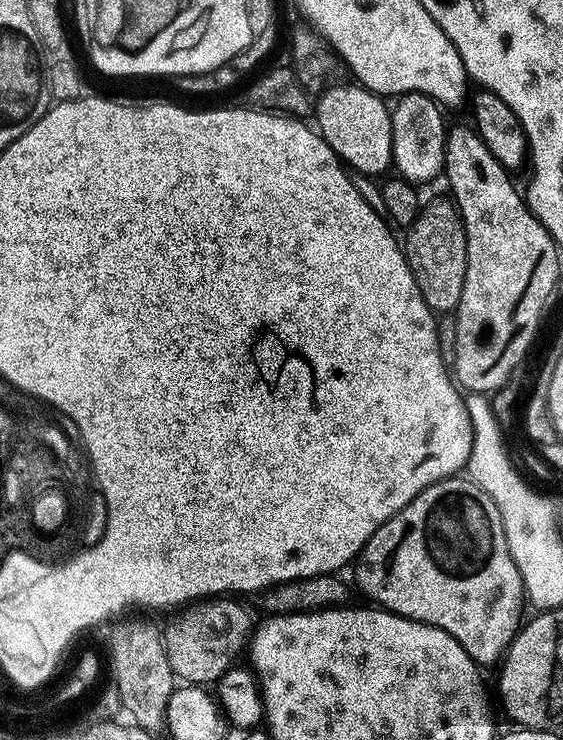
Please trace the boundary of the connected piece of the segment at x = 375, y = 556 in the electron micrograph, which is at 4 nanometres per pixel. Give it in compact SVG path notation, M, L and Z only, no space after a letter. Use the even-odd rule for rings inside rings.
M419 496L413 504L404 507L393 520L380 527L374 538L370 538L370 542L364 547L362 561L364 560L365 566L368 567L369 574L380 575L384 580L389 579L388 584L374 585L372 592L381 600L377 601L387 611L395 612L397 616L404 616L408 620L418 620L446 629L468 649L477 664L499 665L507 657L508 647L519 634L522 621L525 619L524 580L516 580L516 572L512 572L512 580L496 580L496 576L488 580L488 576L480 574L480 580L472 580L472 584L460 584L460 580L448 580L448 584L444 584L448 592L444 592L444 596L432 596L432 588L440 588L440 584L432 584L430 577L424 574L427 573L428 566L438 562L433 552L433 541L428 533L422 530L422 521L428 517L429 506L429 497ZM392 563L396 563L400 568L417 568L420 571L417 573L420 574L392 576ZM416 584L420 584L419 591L412 592Z

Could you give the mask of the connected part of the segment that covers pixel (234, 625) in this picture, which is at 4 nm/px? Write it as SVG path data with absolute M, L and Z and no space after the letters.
M213 598L197 602L183 609L169 626L168 632L163 633L168 665L174 676L185 685L213 686L220 679L223 681L229 675L227 672L239 662L240 655L251 649L258 627L256 612L236 600L239 599Z

